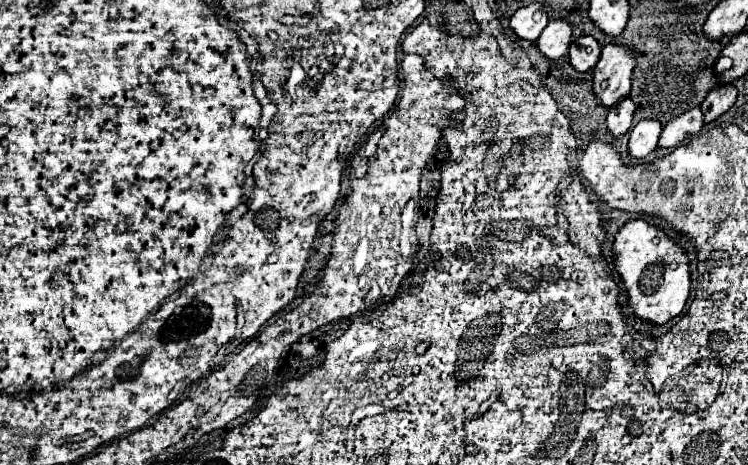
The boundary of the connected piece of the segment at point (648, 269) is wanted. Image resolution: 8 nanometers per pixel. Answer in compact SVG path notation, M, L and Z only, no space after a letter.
M642 219L628 221L616 233L612 253L614 269L622 277L622 283L628 293L628 307L632 309L636 319L652 325L664 325L682 313L690 293L688 255L678 243L668 239L662 229Z

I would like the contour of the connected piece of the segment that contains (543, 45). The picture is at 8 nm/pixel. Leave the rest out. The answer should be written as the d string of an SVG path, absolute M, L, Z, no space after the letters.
M550 19L540 39L536 41L538 51L552 63L556 63L562 55L568 53L572 43L572 27L562 19Z

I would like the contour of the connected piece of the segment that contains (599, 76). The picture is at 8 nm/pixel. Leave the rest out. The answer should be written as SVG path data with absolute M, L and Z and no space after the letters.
M622 45L602 47L600 61L592 69L594 73L594 95L604 107L614 107L618 101L628 97L630 79L636 65L636 53Z

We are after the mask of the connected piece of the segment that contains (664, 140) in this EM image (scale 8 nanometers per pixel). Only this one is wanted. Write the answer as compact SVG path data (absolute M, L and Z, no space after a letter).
M696 107L696 109L690 109L686 113L682 113L680 117L668 121L668 125L660 133L658 149L678 147L680 143L684 143L686 139L690 139L692 135L700 133L700 129L704 127L702 119L704 119L704 115L702 115L700 107Z

